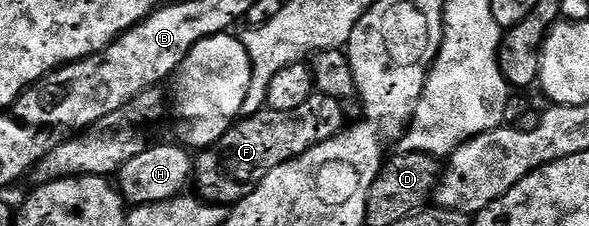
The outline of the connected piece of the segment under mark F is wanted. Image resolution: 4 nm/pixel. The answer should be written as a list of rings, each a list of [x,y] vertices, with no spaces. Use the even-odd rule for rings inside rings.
[[[315,93],[300,105],[300,109],[288,109],[287,111],[272,111],[263,109],[254,115],[239,118],[233,127],[229,127],[211,147],[199,150],[194,159],[193,182],[198,183],[197,194],[207,203],[215,205],[233,205],[242,199],[246,199],[258,188],[260,181],[272,173],[280,165],[300,157],[308,149],[312,149],[317,143],[328,141],[334,135],[338,135],[347,126],[346,115],[342,112],[343,100],[336,97],[328,97],[321,93]]]

